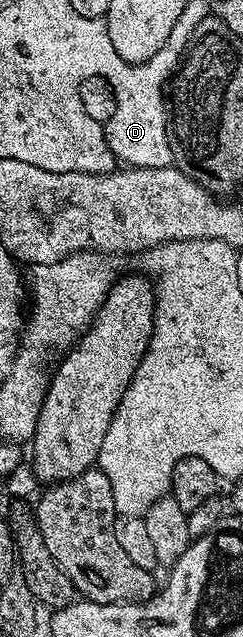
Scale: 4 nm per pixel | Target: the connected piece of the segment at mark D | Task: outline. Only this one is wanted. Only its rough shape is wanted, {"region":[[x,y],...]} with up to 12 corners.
{"region":[[158,53],[95,71],[116,96],[104,124],[125,165],[173,165]]}

